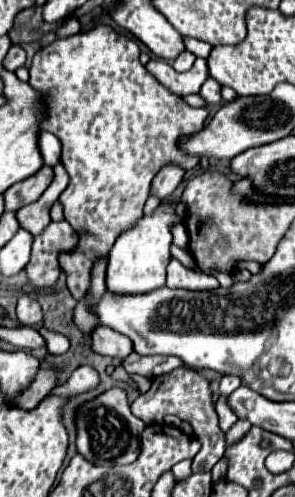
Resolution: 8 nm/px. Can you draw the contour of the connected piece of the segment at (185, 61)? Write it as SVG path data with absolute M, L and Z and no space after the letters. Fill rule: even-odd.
M183 50L177 58L175 58L175 70L177 72L187 72L193 66L193 54L189 50Z

